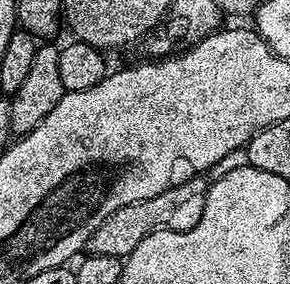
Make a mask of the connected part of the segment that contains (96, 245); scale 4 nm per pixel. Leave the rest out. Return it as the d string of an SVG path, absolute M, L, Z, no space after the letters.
M190 175L190 180L174 183L172 188L163 190L163 194L155 194L155 198L147 198L139 202L131 202L111 218L103 218L103 223L95 234L91 234L87 248L92 254L111 254L122 258L129 256L143 238L147 238L152 232L168 230L171 232L186 232L194 228L203 218L203 206L205 195L209 193L210 181L204 175Z

